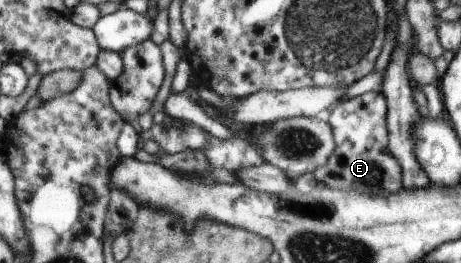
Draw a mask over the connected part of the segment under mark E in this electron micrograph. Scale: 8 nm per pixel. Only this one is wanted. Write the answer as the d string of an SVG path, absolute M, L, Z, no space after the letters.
M367 92L336 104L330 109L327 123L333 134L334 153L325 166L312 171L316 181L331 189L361 191L367 195L389 195L402 187L402 169L387 151L387 105L384 95Z

